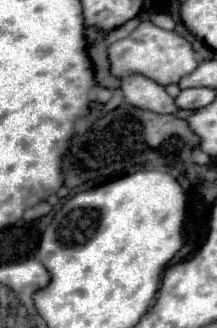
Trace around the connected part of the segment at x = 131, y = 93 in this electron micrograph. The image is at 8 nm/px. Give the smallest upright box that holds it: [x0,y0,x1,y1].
[122,74,178,114]

